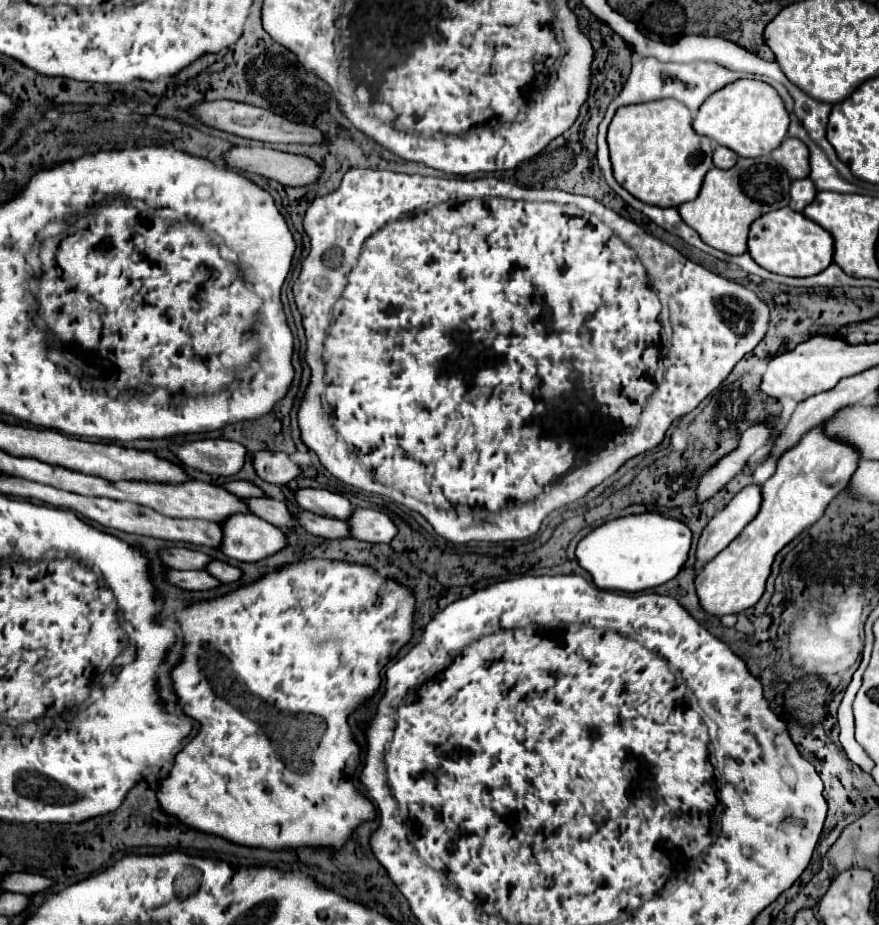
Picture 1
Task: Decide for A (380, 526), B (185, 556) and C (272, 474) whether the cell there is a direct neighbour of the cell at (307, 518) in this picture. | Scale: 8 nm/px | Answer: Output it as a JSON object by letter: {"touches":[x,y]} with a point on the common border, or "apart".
{"A":{"touches":[350,528]},"B":"apart","C":"apart"}

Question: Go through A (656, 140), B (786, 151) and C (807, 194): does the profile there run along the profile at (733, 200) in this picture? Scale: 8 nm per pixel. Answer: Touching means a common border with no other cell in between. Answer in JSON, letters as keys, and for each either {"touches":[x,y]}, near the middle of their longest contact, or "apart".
{"A":{"touches":[699,191]},"B":{"touches":[782,167]},"C":{"touches":[789,192]}}

